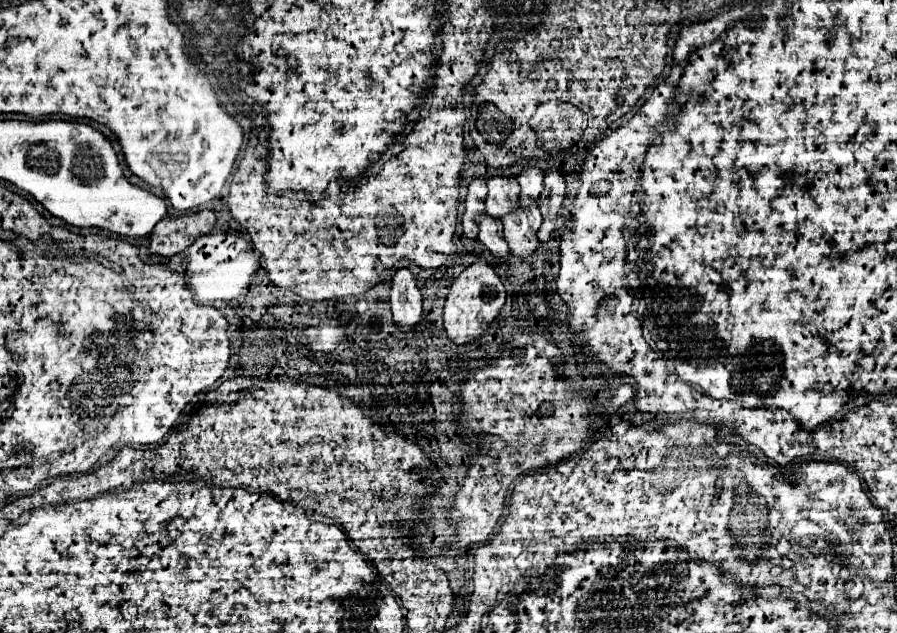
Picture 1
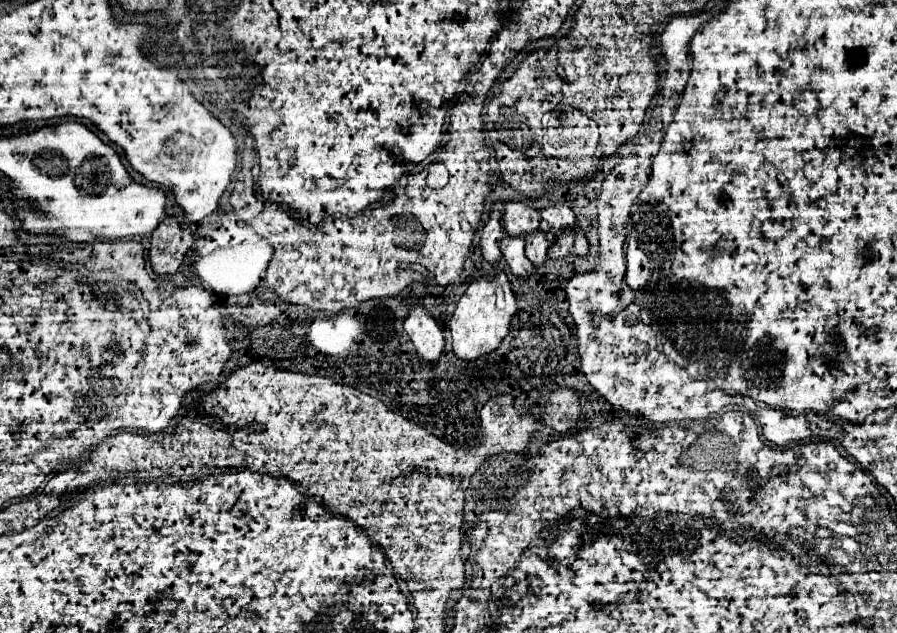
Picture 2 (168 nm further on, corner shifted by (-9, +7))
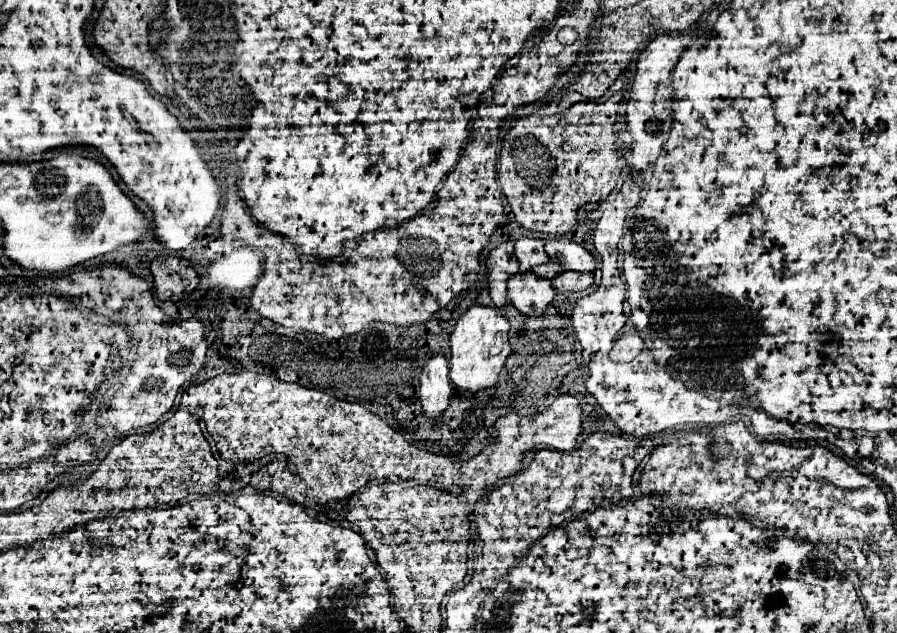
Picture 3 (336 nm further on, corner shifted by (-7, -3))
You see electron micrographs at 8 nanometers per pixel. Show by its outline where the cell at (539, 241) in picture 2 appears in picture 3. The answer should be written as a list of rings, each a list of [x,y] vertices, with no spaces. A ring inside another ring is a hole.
[[[547,262],[547,264],[541,264],[541,266],[533,268],[533,274],[537,278],[547,278],[547,280],[555,278],[559,272],[563,272],[563,268],[561,268],[561,264],[555,264],[555,262]]]

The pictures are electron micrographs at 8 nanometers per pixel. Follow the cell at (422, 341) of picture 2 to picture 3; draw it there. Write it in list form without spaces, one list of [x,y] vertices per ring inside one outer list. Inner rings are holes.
[[[431,354],[423,366],[419,378],[419,400],[423,412],[429,418],[439,418],[443,410],[449,406],[451,396],[451,380],[449,380],[449,362],[443,354]]]

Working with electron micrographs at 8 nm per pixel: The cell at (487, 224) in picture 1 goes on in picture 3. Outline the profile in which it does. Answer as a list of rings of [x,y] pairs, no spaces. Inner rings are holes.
[[[517,272],[507,280],[507,292],[511,304],[529,316],[541,316],[547,304],[555,296],[555,288],[549,280],[537,278],[531,272]]]

